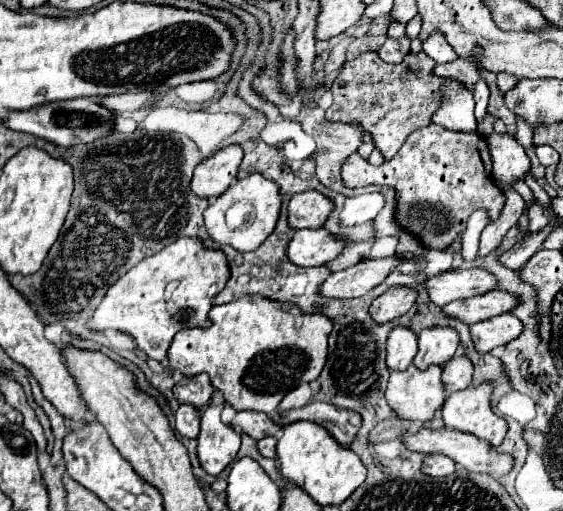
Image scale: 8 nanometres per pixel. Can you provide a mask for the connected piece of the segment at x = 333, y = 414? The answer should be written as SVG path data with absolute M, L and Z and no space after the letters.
M311 402L305 408L283 412L281 416L273 416L277 424L291 424L297 420L311 420L321 426L325 426L335 440L339 440L343 446L349 446L361 428L361 414L353 410L337 410L333 404L325 402Z

